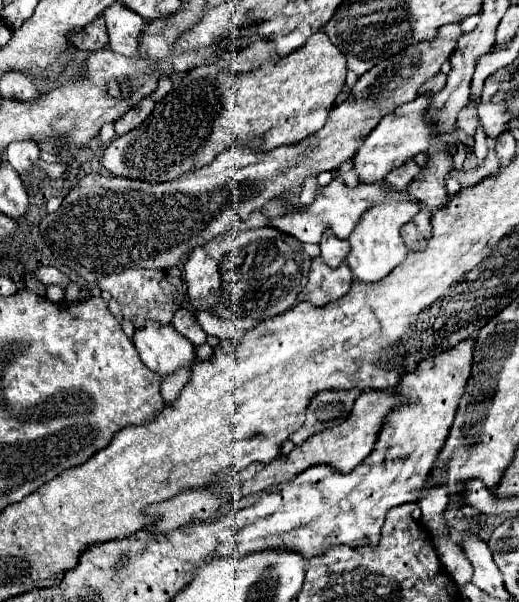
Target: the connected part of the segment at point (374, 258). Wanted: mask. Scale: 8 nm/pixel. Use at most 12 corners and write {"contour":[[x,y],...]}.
{"contour":[[417,200],[373,204],[349,236],[347,264],[377,282],[407,258],[399,230]]}

